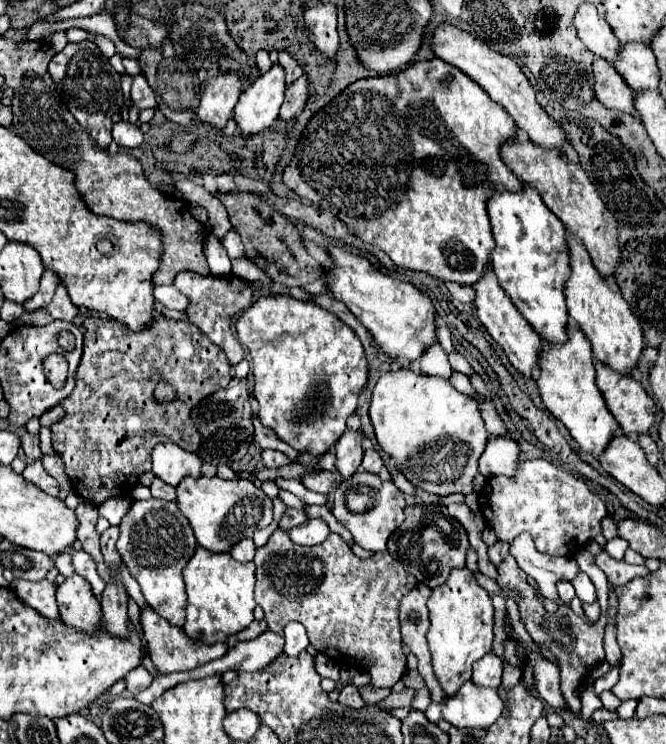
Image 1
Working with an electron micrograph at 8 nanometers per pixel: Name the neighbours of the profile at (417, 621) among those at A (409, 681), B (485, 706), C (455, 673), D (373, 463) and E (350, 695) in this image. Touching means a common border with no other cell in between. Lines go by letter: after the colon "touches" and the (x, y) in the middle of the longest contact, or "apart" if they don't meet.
A: touches (421, 676)
B: touches (440, 704)
C: touches (428, 647)
D: apart
E: apart

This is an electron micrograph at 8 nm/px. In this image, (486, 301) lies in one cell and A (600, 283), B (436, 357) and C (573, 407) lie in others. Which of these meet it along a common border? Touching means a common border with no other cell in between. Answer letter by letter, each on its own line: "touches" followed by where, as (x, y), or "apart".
A: apart
B: apart
C: touches (539, 354)

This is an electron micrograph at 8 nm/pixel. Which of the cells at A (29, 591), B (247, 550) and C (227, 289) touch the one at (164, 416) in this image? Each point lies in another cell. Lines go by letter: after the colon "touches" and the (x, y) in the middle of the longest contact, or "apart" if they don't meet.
A: apart
B: apart
C: touches (211, 341)

